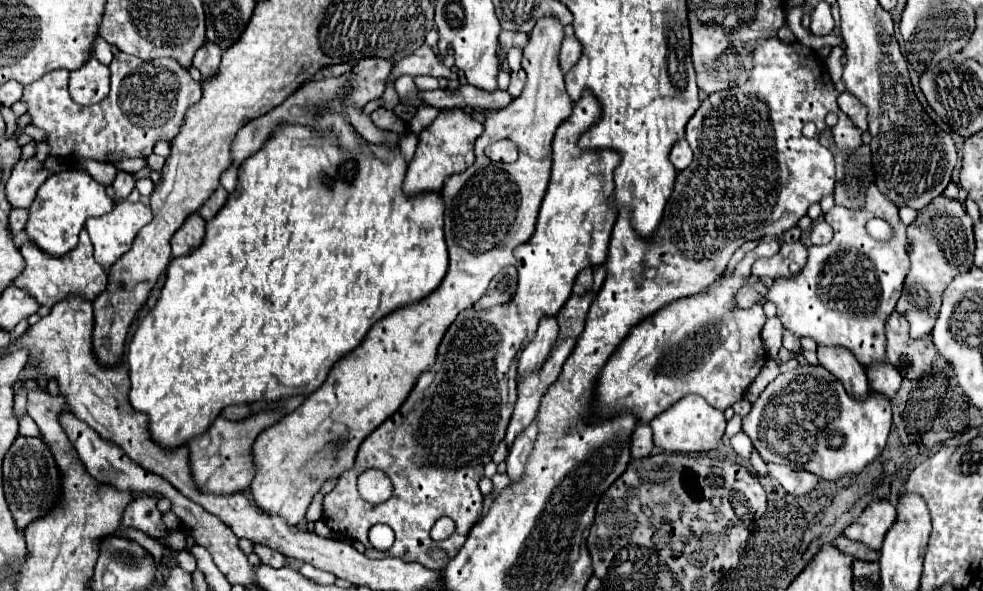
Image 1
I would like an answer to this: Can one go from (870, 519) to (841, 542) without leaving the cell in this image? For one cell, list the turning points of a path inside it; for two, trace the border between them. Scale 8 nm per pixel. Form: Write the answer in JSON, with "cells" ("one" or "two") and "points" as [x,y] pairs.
{"cells":"two","points":[[841,532],[848,539],[863,543],[864,545],[866,545],[866,547],[869,547],[874,551],[879,551]]}

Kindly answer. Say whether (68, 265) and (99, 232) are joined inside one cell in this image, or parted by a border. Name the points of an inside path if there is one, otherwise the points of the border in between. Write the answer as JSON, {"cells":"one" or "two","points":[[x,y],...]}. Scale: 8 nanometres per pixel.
{"cells":"two","points":[[85,229],[88,232],[88,235],[90,236],[93,245],[94,259],[96,259],[96,261],[105,270],[108,271]]}

